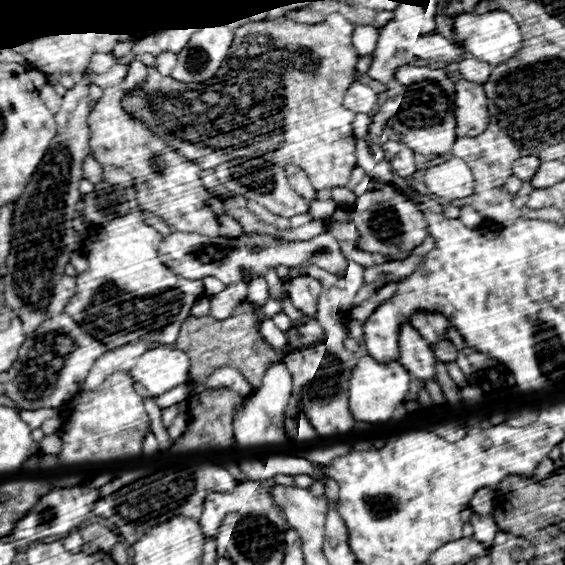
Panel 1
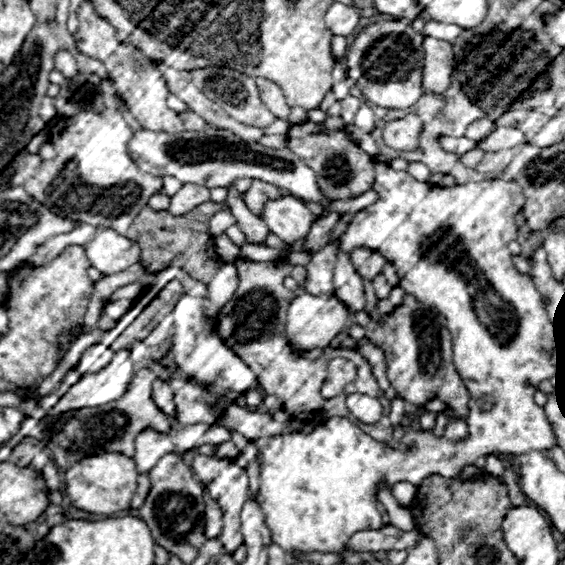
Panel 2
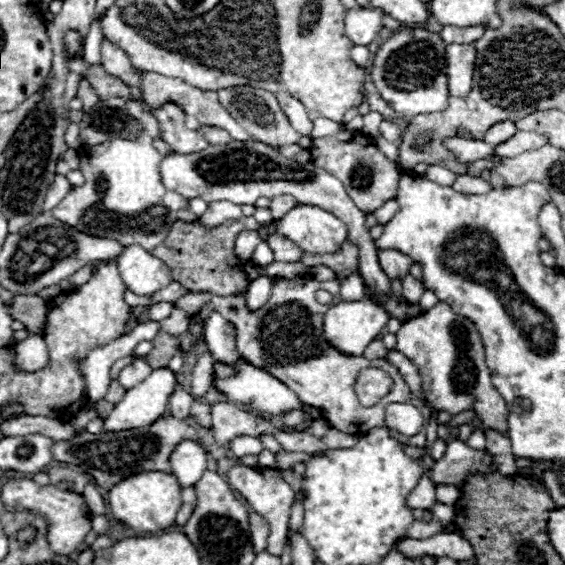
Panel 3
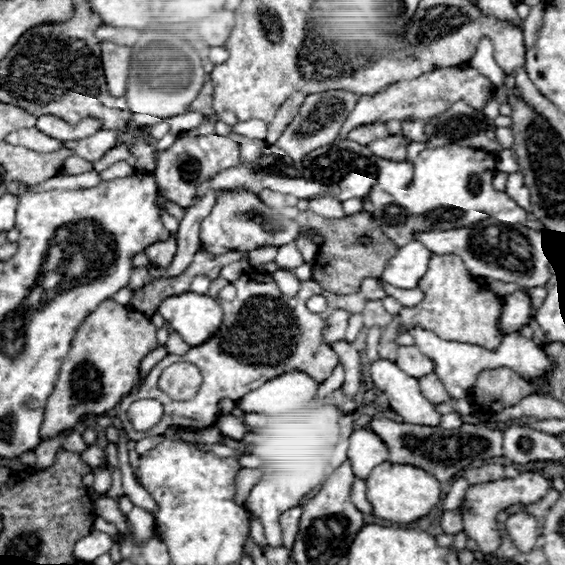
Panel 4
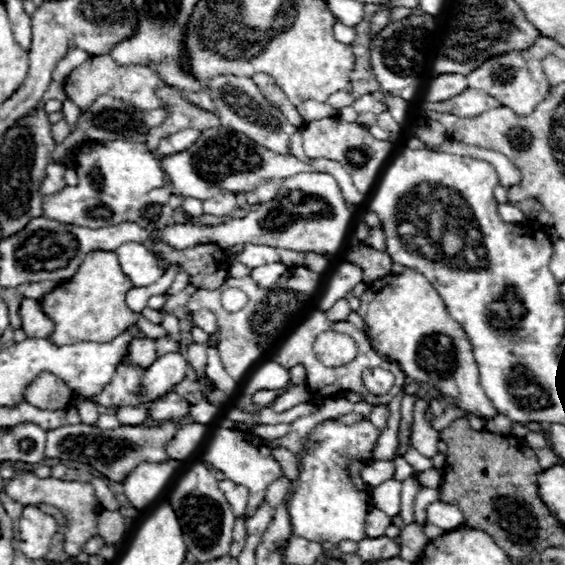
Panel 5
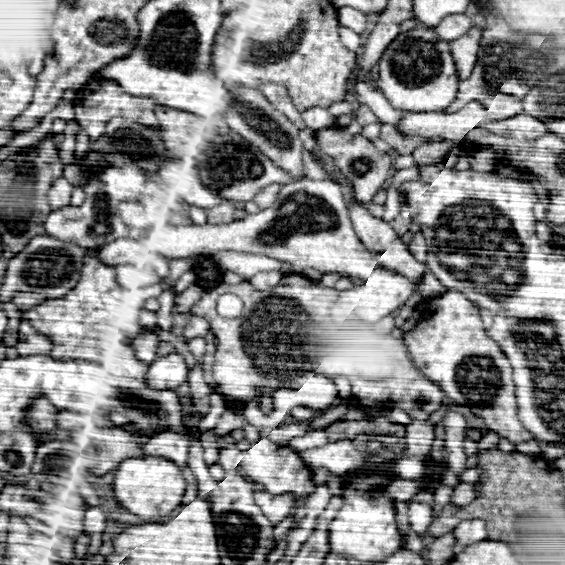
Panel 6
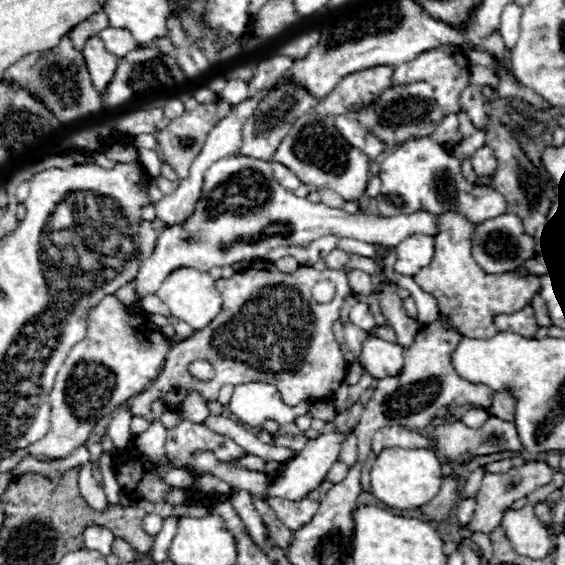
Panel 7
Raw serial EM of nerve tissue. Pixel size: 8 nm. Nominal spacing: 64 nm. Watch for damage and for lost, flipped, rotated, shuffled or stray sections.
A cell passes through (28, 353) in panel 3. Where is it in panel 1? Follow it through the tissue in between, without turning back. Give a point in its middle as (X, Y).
(52, 445)

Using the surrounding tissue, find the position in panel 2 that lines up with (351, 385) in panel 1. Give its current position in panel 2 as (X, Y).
(284, 321)

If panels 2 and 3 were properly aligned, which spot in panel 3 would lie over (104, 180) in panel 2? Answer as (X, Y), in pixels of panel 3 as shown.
(131, 203)

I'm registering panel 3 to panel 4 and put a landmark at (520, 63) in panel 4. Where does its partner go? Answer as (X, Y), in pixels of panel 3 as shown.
(58, 60)

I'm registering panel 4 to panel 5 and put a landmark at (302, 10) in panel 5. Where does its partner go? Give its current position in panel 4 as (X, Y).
(257, 26)

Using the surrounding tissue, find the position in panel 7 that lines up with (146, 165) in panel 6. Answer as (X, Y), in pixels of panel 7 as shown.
(399, 134)

